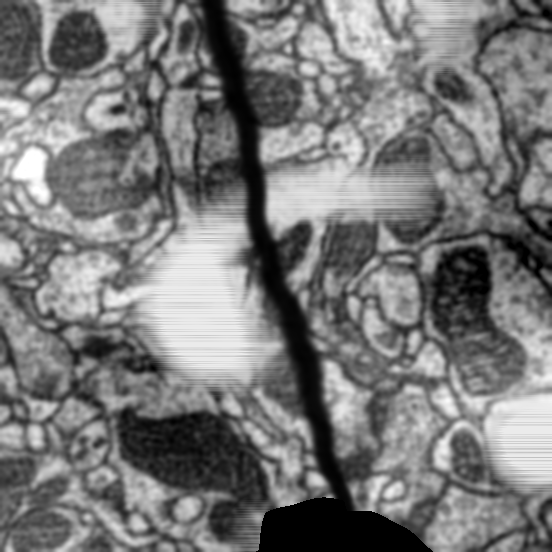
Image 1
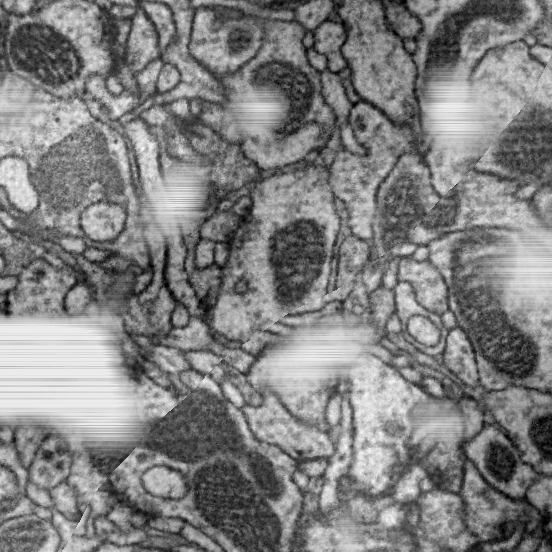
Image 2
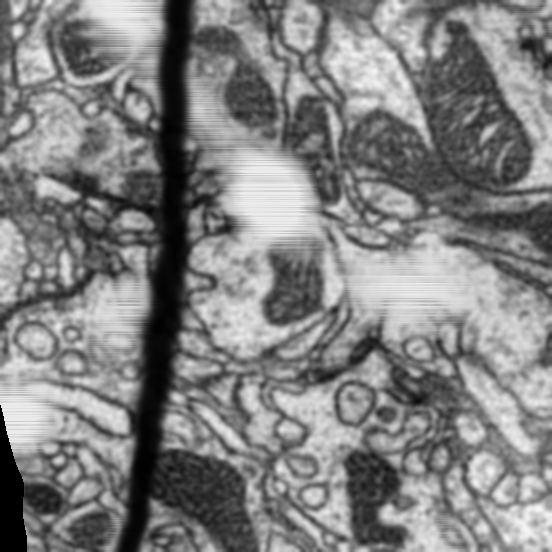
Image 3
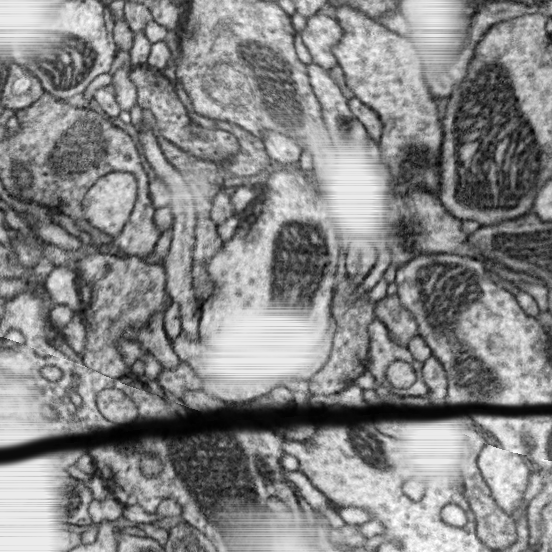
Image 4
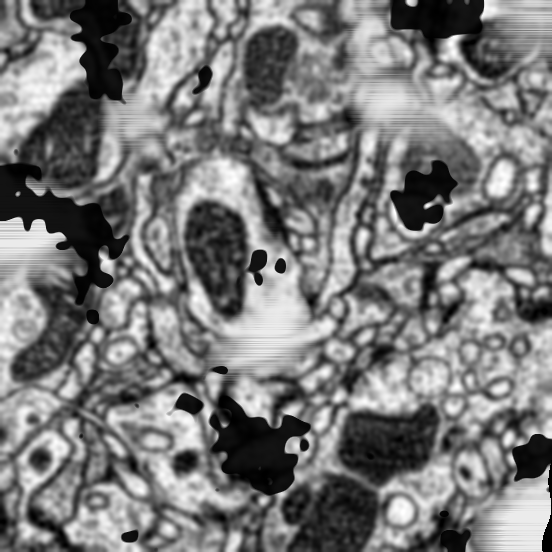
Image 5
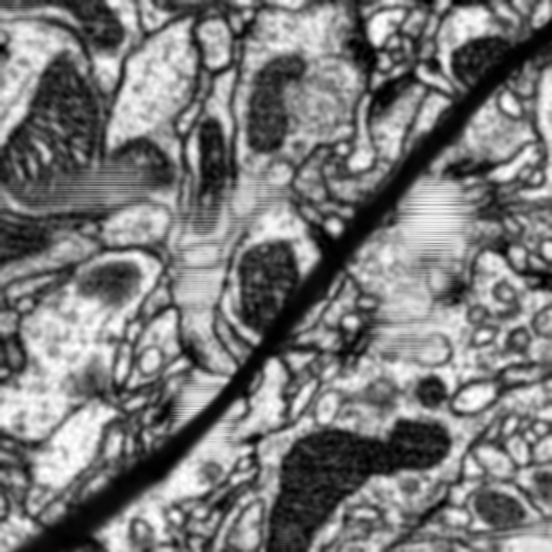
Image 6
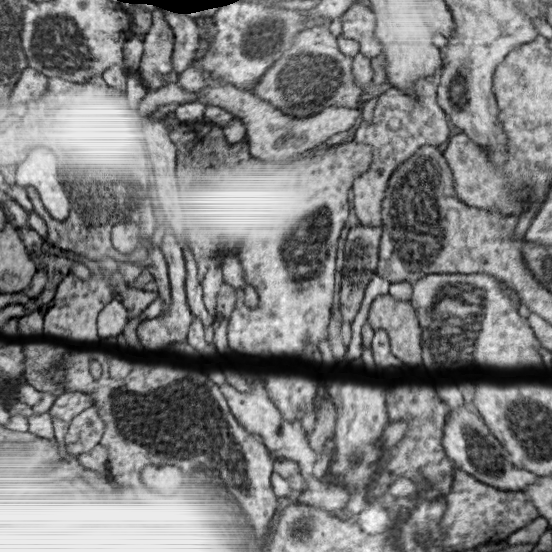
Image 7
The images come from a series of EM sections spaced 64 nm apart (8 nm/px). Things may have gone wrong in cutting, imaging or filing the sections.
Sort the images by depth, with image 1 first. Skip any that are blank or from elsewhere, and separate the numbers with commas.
1, 7, 2, 5, 4, 6, 3

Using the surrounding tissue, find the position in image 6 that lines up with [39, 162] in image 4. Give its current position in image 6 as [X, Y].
[477, 134]

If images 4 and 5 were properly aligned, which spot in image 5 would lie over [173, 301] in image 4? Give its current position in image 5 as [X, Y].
[340, 294]

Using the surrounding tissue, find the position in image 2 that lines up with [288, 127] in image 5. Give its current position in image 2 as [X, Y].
[261, 151]

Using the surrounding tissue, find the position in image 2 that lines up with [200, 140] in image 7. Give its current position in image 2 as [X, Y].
[186, 133]

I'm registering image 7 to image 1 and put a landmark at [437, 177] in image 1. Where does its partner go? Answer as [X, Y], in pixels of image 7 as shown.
[448, 204]

